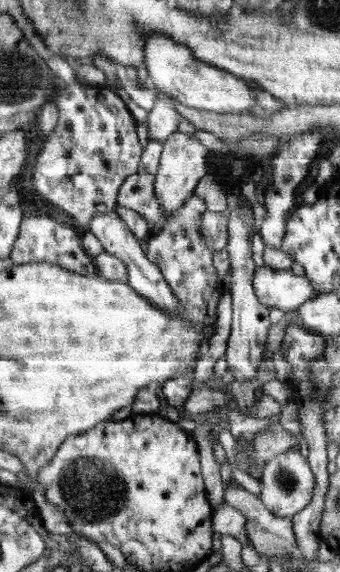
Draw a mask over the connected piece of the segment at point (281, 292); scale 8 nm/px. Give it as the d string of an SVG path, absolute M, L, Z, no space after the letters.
M257 267L253 277L253 291L261 305L279 307L283 313L293 311L307 301L321 295L315 283L305 275L293 275L289 271L275 271L269 267Z

